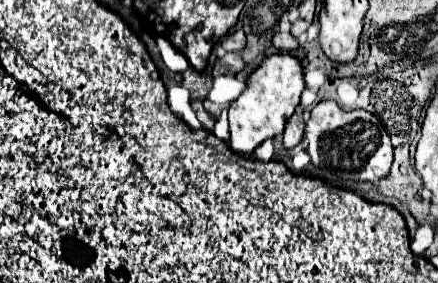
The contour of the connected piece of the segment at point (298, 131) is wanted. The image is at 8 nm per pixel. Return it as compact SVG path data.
M293 115L287 125L285 125L285 133L283 133L283 147L291 149L295 145L299 145L303 141L303 131L305 131L305 119L301 115Z

